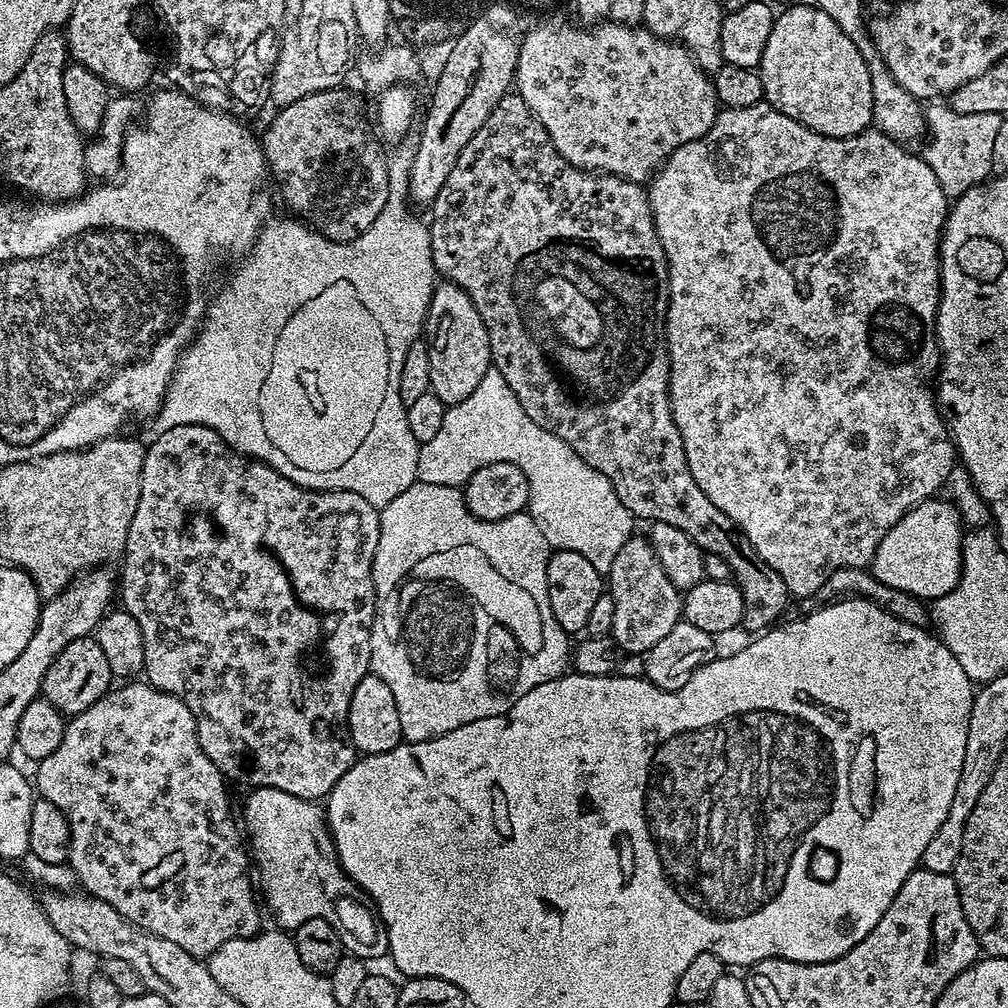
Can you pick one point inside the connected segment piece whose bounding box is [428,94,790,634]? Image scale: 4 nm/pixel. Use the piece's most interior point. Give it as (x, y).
(565, 266)

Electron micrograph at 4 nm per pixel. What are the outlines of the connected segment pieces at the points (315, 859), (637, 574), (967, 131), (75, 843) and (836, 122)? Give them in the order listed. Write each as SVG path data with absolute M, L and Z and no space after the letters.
M253 787L249 792L252 793L244 804L244 820L248 823L246 836L250 841L250 852L254 857L255 867L256 864L260 867L259 887L260 884L264 887L264 896L268 899L277 922L280 923L277 925L284 930L294 930L302 922L319 918L334 926L338 938L344 943L345 953L361 958L387 957L388 929L384 927L384 921L373 911L369 901L361 895L356 883L341 866L325 809L315 800L303 800L294 794L286 794L286 790Z
M633 534L618 550L610 570L606 573L610 595L614 598L614 622L610 639L621 653L645 653L654 642L666 638L682 619L682 592L676 588L658 562L652 545L643 535Z
M934 102L925 109L925 125L928 144L922 158L949 199L955 200L991 175L994 139L1001 125L1001 114L958 114L945 103Z
M124 682L119 686L113 687L105 696L98 698L98 702L94 702L94 706L90 706L86 710L82 710L77 716L71 717L64 725L64 737L58 746L58 750L54 750L54 754L50 754L50 758L39 761L36 772L36 780L34 779L35 787L38 789L39 795L43 799L54 802L54 806L58 806L58 810L62 810L62 814L68 820L68 859L67 863L70 865L73 872L76 873L76 878L79 887L83 889L87 895L97 896L102 902L106 902L110 906L114 906L114 910L118 910L118 914L122 914L130 922L134 922L143 930L150 934L158 934L158 938L167 938L169 942L178 942L178 946L182 946L182 950L186 950L191 956L199 956L207 958L213 952L217 952L228 940L235 940L245 931L243 930L247 924L256 924L260 920L260 916L256 913L256 904L252 901L252 884L254 888L254 880L248 877L248 864L250 868L250 852L246 847L245 837L236 829L236 820L232 817L232 804L228 801L228 788L226 777L223 772L218 770L218 766L214 766L214 762L210 762L210 758L202 750L202 746L198 742L198 734L196 733L196 719L194 714L190 714L190 710L184 705L184 701L178 699L176 696L171 696L169 692L164 692L161 688L156 688L153 684L147 682Z
M815 3L796 4L772 21L766 50L762 50L758 69L764 87L764 100L782 114L805 124L823 136L857 136L872 124L872 87L868 63L858 54L858 46L842 30L830 14L816 7Z

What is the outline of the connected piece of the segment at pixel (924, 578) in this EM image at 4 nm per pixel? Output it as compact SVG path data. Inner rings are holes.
M951 499L924 500L916 508L911 508L882 538L872 556L870 571L886 586L897 588L924 602L935 602L954 586L962 570L965 525L959 507Z

